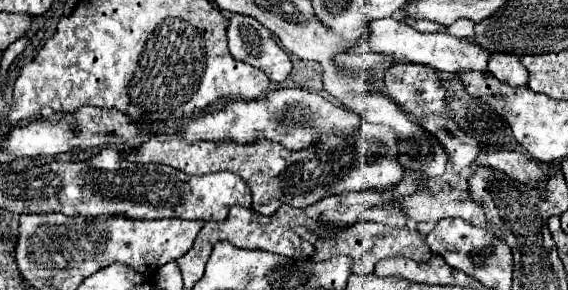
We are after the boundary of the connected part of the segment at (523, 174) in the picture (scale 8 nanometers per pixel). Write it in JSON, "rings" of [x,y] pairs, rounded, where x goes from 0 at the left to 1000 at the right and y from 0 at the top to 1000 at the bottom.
{"rings":[[[852,521],[845,541],[831,562],[831,583],[842,576],[863,576],[873,590],[884,590],[898,603],[908,624],[930,631],[930,638],[954,638],[961,617],[958,583],[923,521]]]}

